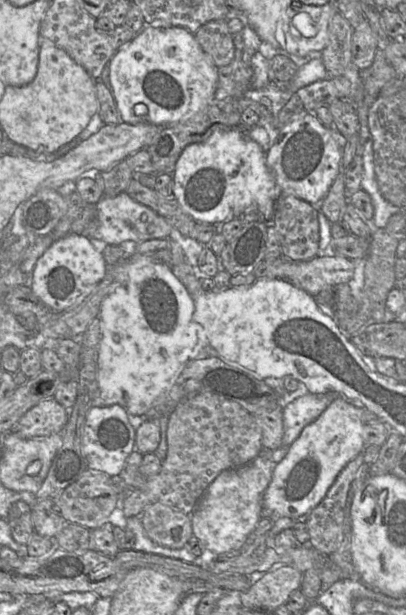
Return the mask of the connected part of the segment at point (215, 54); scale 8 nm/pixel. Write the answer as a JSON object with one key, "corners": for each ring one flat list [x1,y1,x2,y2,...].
{"corners":[[210,21,201,26,194,36,217,67,227,66,232,62,235,48,228,21]]}

